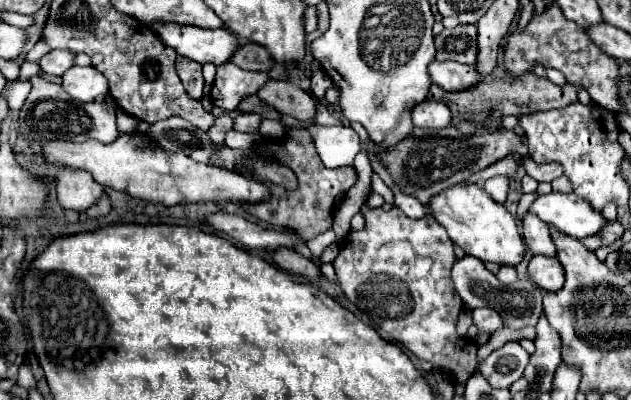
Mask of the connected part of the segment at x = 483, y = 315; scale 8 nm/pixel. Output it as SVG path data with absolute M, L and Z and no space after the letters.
M475 308L473 310L473 324L485 332L495 332L495 330L503 328L501 316L497 316L497 312L493 312L493 308Z

